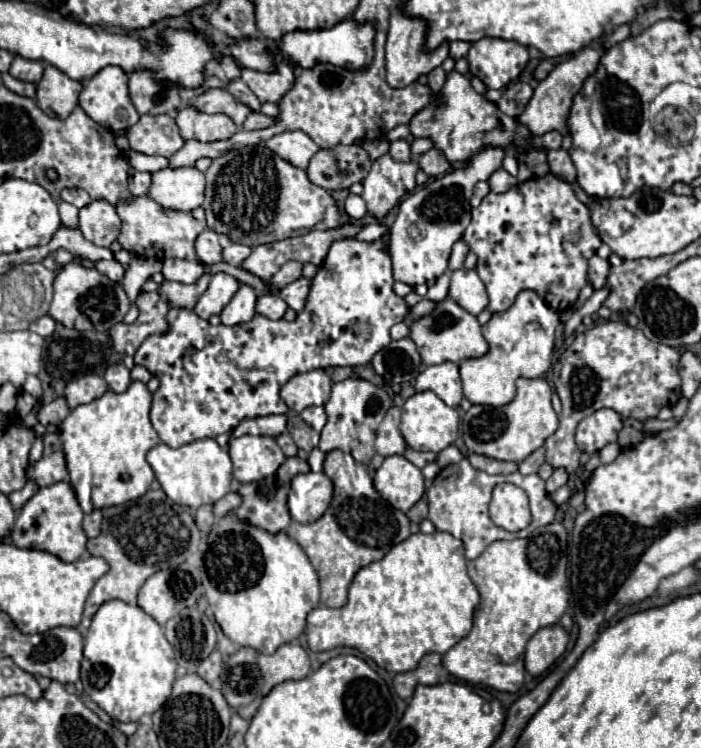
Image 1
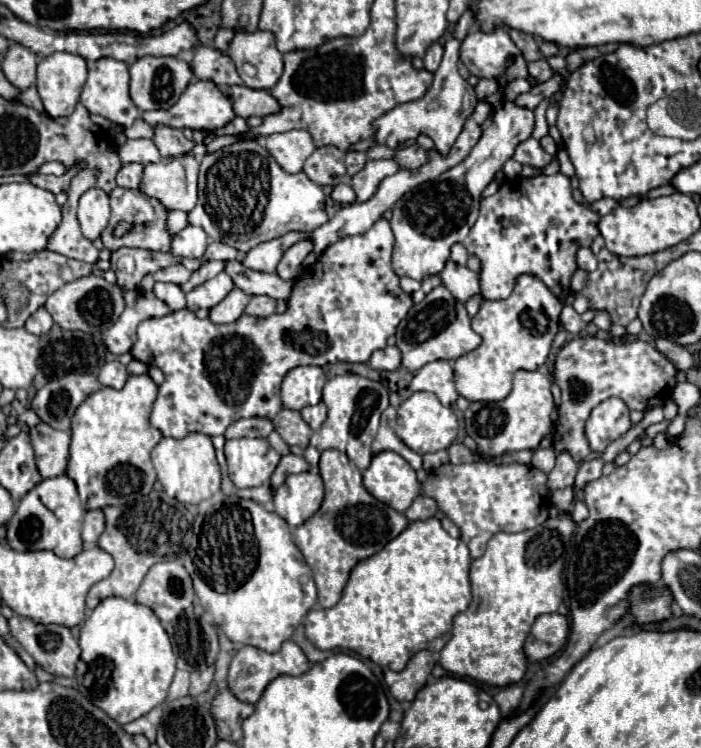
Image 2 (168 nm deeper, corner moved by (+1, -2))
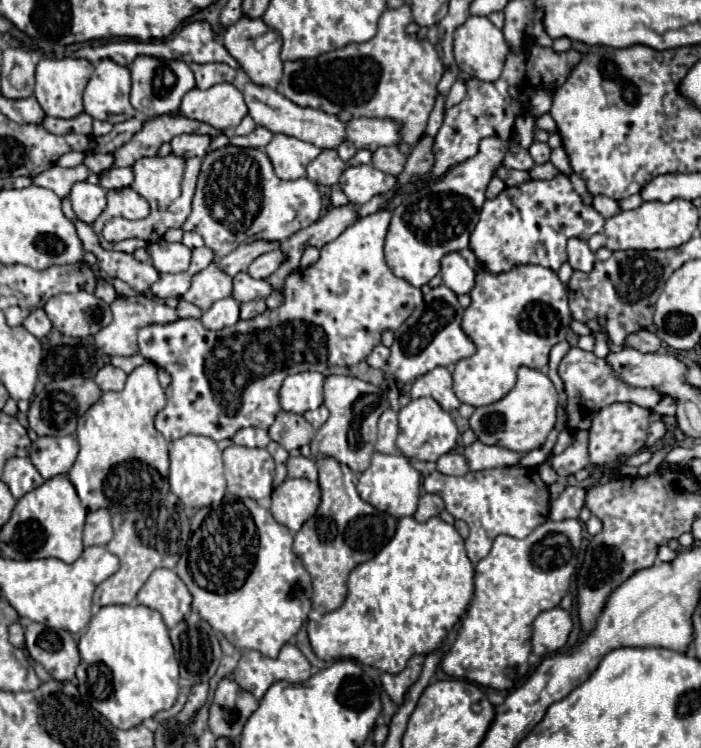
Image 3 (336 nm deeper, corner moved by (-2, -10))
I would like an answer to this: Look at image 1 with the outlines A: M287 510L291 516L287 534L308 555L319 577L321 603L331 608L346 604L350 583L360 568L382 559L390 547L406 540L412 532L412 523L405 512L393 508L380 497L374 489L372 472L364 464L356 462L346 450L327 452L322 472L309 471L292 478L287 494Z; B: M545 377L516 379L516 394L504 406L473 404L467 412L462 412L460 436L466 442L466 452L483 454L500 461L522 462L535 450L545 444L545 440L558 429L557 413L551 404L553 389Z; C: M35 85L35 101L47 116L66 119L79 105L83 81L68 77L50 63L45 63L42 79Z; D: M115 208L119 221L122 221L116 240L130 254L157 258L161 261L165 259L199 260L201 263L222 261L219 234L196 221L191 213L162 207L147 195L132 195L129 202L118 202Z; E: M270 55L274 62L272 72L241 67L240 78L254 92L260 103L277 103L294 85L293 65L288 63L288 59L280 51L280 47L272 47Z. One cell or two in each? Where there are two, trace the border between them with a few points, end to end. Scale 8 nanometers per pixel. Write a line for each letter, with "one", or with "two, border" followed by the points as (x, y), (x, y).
A: two, border (323, 470), (332, 485), (331, 498), (326, 509), (311, 522), (291, 521)
B: one
C: one
D: two, border (204, 226), (193, 241), (194, 253), (198, 259)
E: one

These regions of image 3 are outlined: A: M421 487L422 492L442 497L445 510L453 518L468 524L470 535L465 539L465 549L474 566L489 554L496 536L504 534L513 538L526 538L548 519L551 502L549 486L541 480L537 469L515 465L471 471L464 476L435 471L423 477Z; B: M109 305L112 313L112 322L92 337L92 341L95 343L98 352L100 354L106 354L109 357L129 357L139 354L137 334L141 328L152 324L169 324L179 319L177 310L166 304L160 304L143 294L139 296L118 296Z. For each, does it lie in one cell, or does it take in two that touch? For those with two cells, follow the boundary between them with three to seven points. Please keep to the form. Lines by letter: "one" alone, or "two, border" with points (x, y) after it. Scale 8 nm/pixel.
A: one
B: one

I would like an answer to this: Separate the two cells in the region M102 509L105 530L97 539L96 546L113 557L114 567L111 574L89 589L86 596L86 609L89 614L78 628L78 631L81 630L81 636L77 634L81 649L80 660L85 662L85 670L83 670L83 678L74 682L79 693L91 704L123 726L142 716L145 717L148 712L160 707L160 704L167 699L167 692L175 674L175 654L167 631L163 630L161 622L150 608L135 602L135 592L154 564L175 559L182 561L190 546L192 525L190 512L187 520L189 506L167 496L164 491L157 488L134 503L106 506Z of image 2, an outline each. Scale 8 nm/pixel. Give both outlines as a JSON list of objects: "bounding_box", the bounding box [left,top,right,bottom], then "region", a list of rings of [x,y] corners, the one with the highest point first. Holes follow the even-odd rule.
[{"bounding_box":[86,488,192,612],"region":[[[154,488],[152,492],[127,505],[121,506],[106,506],[102,508],[105,517],[105,530],[97,539],[96,546],[105,550],[113,557],[114,567],[108,577],[97,582],[86,596],[86,609],[91,612],[99,605],[102,600],[109,598],[109,596],[119,596],[124,600],[133,600],[135,592],[140,588],[141,582],[144,580],[154,564],[161,562],[169,562],[177,559],[182,561],[188,548],[190,546],[190,538],[192,533],[191,518],[189,512],[189,519],[187,520],[187,510],[189,506],[184,505],[177,500],[164,494],[164,491]]]},{"bounding_box":[74,596,175,726],"region":[[[109,596],[85,616],[80,630],[77,639],[85,670],[83,678],[74,682],[91,704],[123,726],[166,701],[175,674],[175,654],[167,631],[150,608],[135,602],[135,596],[133,600]]]}]

